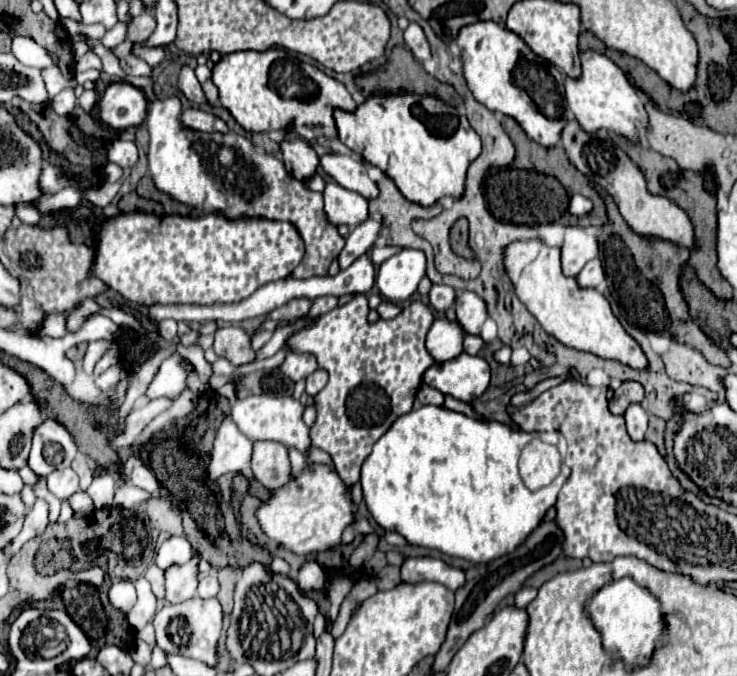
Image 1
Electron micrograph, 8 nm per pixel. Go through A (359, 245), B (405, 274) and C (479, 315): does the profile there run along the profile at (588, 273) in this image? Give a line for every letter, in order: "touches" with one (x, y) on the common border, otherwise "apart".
A: apart
B: apart
C: apart

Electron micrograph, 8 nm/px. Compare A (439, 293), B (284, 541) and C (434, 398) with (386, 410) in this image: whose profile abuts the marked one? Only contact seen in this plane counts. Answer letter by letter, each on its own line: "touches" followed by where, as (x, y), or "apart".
A: touches (430, 306)
B: touches (341, 477)
C: touches (416, 394)

